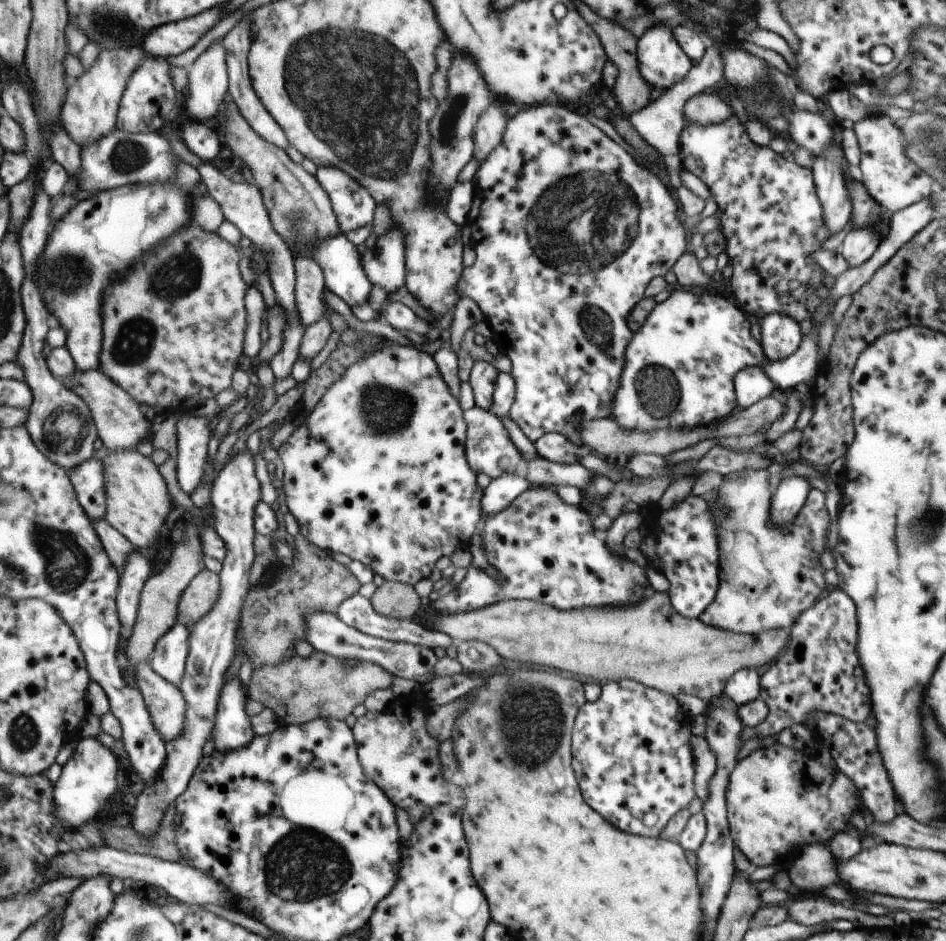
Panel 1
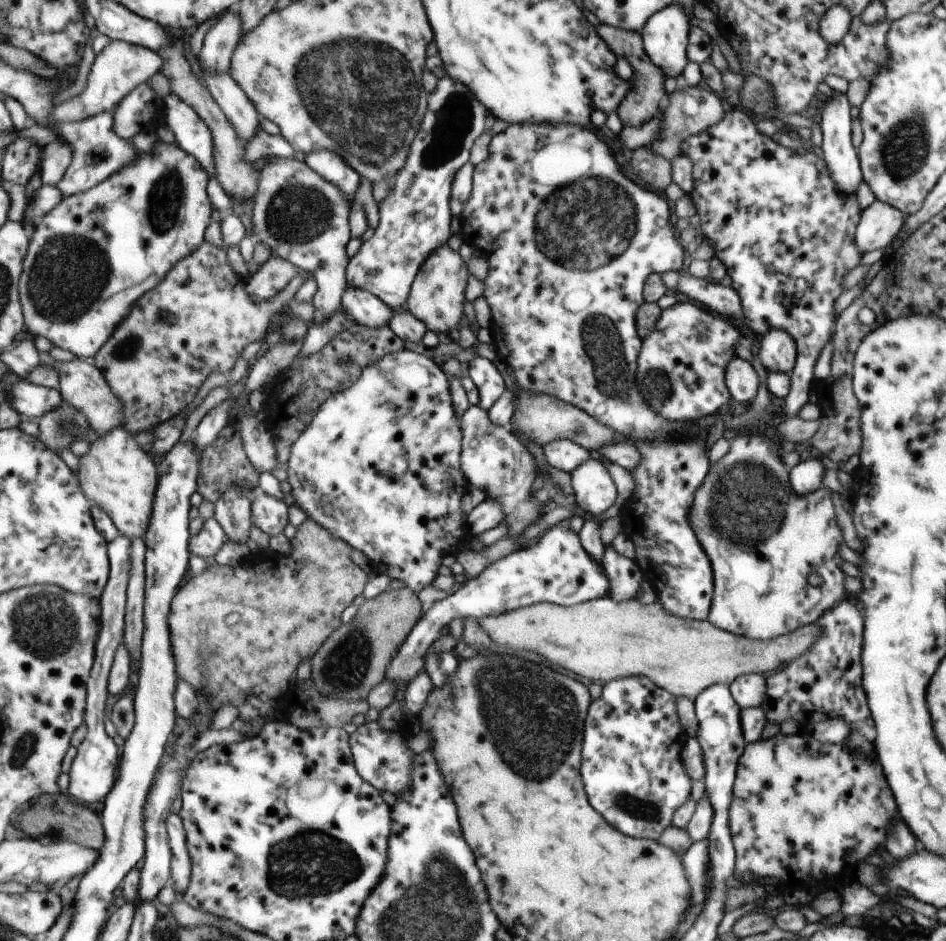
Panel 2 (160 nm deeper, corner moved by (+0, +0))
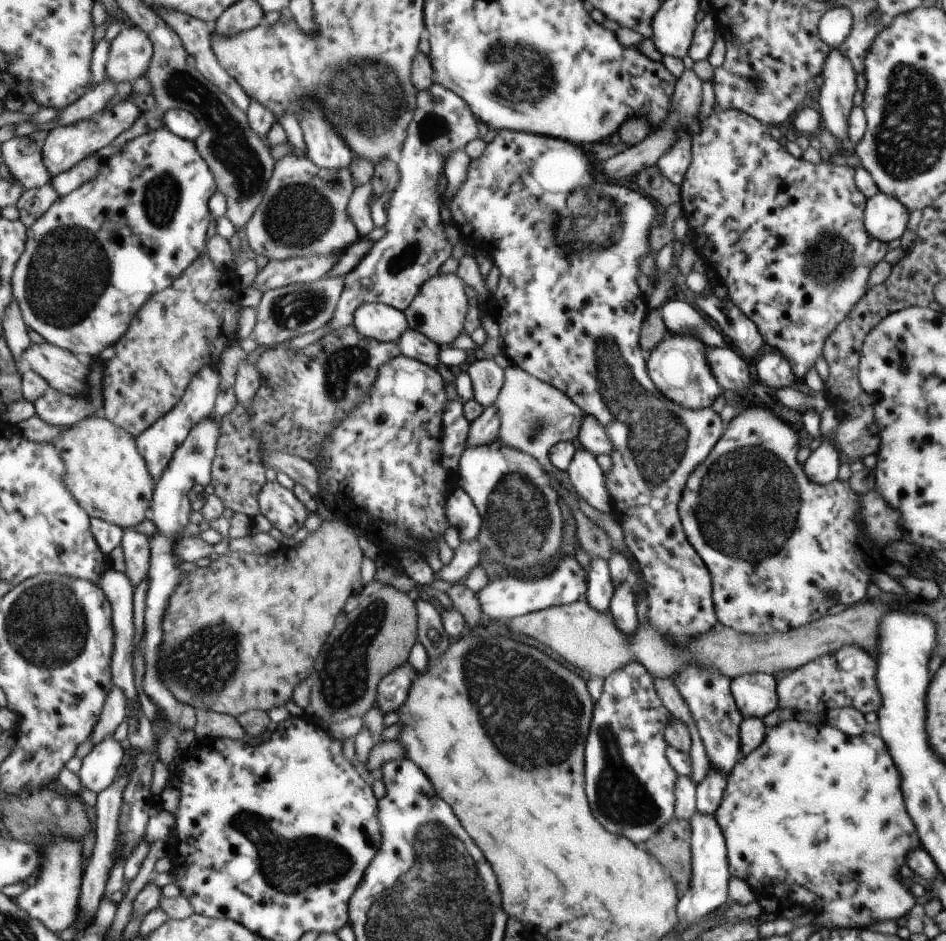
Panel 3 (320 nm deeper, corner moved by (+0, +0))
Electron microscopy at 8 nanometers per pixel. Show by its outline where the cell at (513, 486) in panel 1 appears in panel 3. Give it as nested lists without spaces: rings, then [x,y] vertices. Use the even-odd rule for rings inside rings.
[[[458,485],[448,498],[447,518],[449,526],[457,529],[461,541],[476,540],[481,526],[481,517],[468,494]]]

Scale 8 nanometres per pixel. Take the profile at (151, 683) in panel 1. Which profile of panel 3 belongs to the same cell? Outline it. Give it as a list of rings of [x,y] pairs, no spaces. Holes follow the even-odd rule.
[[[129,528],[124,534],[122,547],[125,551],[127,576],[135,586],[139,586],[150,576],[152,565],[152,539]]]

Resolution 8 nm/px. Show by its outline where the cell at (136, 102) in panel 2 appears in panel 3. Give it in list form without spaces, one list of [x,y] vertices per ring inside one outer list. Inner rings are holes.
[[[125,99],[116,105],[103,109],[89,120],[82,120],[77,124],[60,125],[60,127],[56,126],[54,129],[50,129],[42,153],[45,166],[52,174],[52,178],[76,167],[82,160],[92,157],[103,146],[109,146],[119,134],[128,131],[141,115],[142,111],[139,110],[139,106],[133,104],[130,99]]]

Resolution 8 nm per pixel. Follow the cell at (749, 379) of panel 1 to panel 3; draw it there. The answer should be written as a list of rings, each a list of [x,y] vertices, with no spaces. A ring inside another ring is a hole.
[[[729,345],[722,348],[705,346],[705,360],[722,389],[741,390],[749,384],[751,373],[745,359]]]

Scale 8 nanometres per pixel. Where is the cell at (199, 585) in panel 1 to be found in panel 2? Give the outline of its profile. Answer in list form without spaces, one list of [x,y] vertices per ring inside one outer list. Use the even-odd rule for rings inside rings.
[[[311,517],[307,518],[298,528],[292,539],[292,554],[284,557],[270,556],[267,564],[249,567],[244,564],[235,566],[218,565],[216,563],[208,563],[204,571],[201,571],[195,577],[189,579],[180,588],[176,594],[175,600],[172,602],[172,611],[169,615],[170,628],[173,628],[173,654],[177,656],[176,666],[177,674],[185,682],[193,685],[198,693],[202,693],[208,697],[208,704],[214,712],[219,708],[223,708],[225,704],[233,704],[236,707],[245,704],[245,700],[249,696],[255,696],[260,699],[267,708],[271,704],[271,700],[277,700],[279,696],[285,696],[291,692],[297,674],[297,668],[302,660],[310,660],[316,655],[316,652],[323,646],[323,642],[341,626],[342,615],[347,607],[353,604],[353,598],[357,594],[361,594],[363,584],[365,584],[365,574],[361,568],[357,568],[353,563],[353,547],[343,539],[336,537],[325,527],[322,527],[316,520]]]

